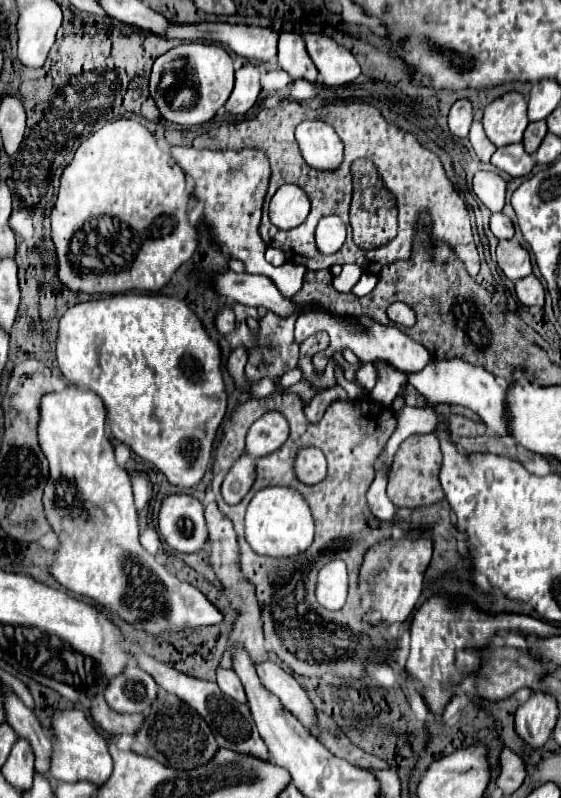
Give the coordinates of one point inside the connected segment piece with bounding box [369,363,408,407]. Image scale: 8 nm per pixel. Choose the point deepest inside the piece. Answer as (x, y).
(391, 381)

